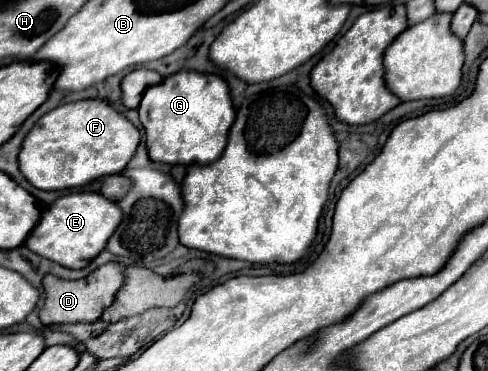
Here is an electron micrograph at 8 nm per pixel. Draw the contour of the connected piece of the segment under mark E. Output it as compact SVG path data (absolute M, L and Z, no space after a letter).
M72 192L54 200L24 240L24 246L34 254L48 258L66 268L84 268L98 252L104 250L106 240L112 236L122 220L120 208L98 192Z

